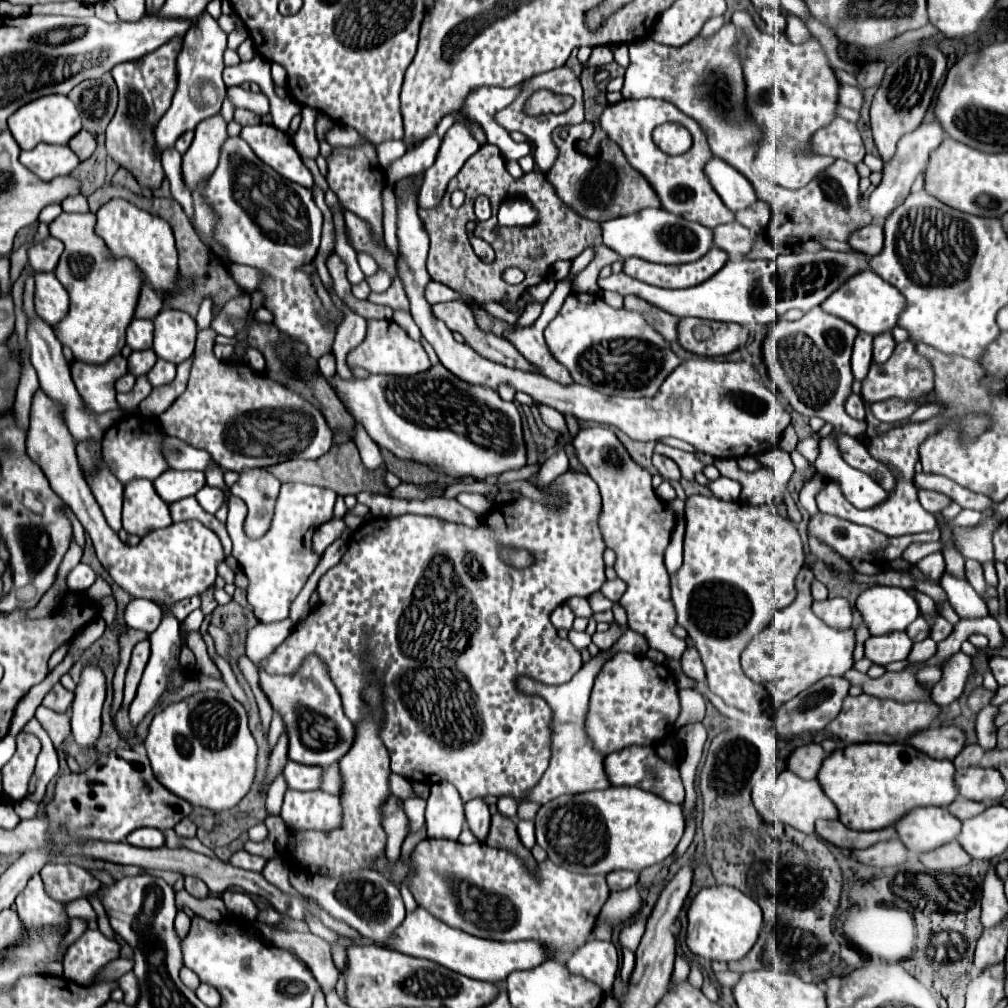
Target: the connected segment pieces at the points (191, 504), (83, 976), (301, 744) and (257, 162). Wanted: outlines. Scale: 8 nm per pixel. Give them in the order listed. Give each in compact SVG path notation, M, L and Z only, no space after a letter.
M182 498L178 502L172 502L170 504L170 516L174 522L180 522L180 520L200 520L204 526L208 526L212 532L218 534L222 546L224 546L224 552L226 556L230 556L232 552L232 542L230 542L230 536L226 532L226 526L222 522L218 522L218 518L214 514L208 514L206 510L202 510L202 506L196 502L196 498Z
M86 930L76 940L64 958L64 976L76 984L92 984L100 968L120 956L116 940L108 940L100 930Z
M310 654L292 676L258 672L258 682L272 710L282 716L288 734L288 760L304 766L328 766L338 762L354 742L354 724L344 716L342 702L328 668L320 656Z
M226 138L222 144L218 168L208 178L202 190L202 198L214 208L214 212L218 212L218 228L214 228L214 240L224 246L228 260L234 264L252 266L264 274L258 292L264 294L264 308L268 308L274 316L272 324L286 336L306 344L310 358L318 360L320 356L330 354L338 322L332 320L332 316L320 302L312 276L302 270L302 266L314 260L322 232L322 212L314 204L310 190L274 172L252 152L252 148L242 138Z

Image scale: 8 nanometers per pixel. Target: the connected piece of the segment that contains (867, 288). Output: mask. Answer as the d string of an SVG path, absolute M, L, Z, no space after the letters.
M866 270L866 272L862 272L862 276L854 276L854 280L848 280L842 288L838 288L838 292L832 292L820 306L824 312L844 318L858 330L876 336L876 334L892 330L896 326L896 320L898 320L902 308L906 306L906 302L904 302L904 296L894 286L890 286L886 280L878 278L872 270Z

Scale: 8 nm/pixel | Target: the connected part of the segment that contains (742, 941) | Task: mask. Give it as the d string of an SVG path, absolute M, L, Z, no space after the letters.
M710 886L702 888L690 902L688 908L688 930L686 930L686 946L692 954L708 960L732 962L744 958L758 934L762 930L762 908L732 886Z

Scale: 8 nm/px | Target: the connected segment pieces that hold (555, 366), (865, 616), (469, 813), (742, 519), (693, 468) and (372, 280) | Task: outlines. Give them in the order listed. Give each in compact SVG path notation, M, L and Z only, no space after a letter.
M542 314L532 326L522 328L522 326L514 326L512 330L504 332L504 338L510 340L510 344L514 344L514 348L518 348L518 352L530 360L532 364L536 364L542 374L550 380L556 380L560 384L572 384L570 374L566 372L566 368L562 368L562 364L558 364L552 354L548 352L548 346L544 342L544 322L548 322L548 314Z
M894 586L866 588L856 600L856 610L874 636L906 630L920 616L916 600Z
M474 798L466 802L466 822L478 842L484 842L490 830L490 810L482 798Z
M694 494L686 500L686 538L684 538L684 564L670 576L670 598L672 598L672 604L674 604L674 610L676 610L676 622L686 628L688 636L692 638L694 646L698 648L700 656L702 656L702 664L706 668L706 682L708 682L708 688L712 694L720 696L728 706L732 708L738 708L746 714L752 714L752 716L760 716L760 714L772 714L772 698L770 694L766 692L766 688L762 688L760 684L752 682L740 668L740 652L746 648L746 644L758 634L762 632L770 620L772 620L772 614L778 610L778 608L786 608L794 598L796 598L796 588L794 588L794 580L800 572L800 568L804 566L804 550L802 550L802 540L800 540L800 534L798 530L794 528L794 524L788 520L788 518L782 518L776 510L776 506L768 506L768 504L762 504L762 506L752 506L752 504L746 504L746 502L724 502L724 500L718 500L718 498L712 498L712 496L700 496L700 494Z
M658 442L656 446L654 446L654 452L664 455L676 462L676 464L680 466L682 478L686 478L686 480L694 480L694 474L704 468L704 464L702 464L694 454L688 454L688 452L672 448L661 442Z
M378 270L378 274L366 278L366 282L370 284L372 292L386 292L390 286L390 276L384 270Z

